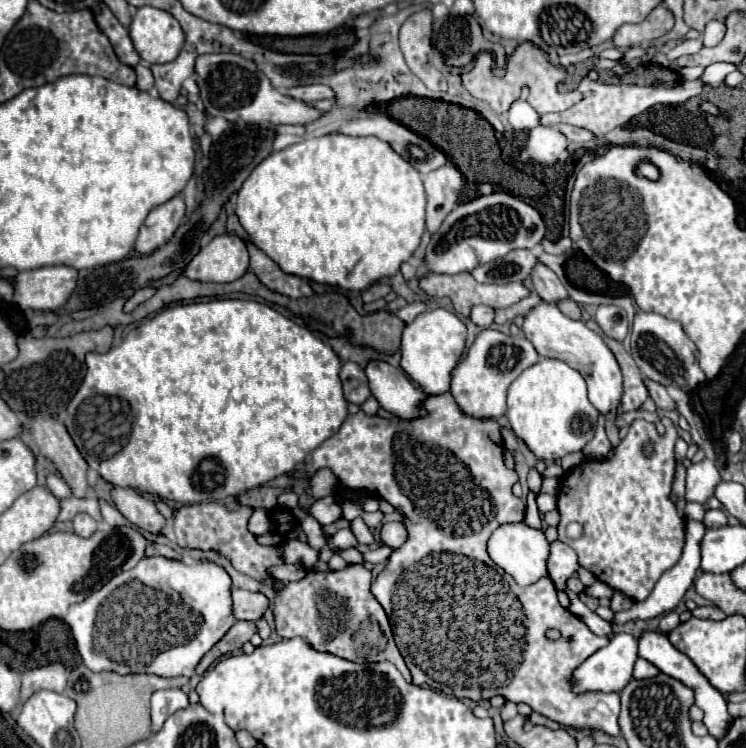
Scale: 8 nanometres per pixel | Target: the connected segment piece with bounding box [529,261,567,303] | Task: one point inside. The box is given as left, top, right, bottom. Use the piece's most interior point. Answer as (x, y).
(545, 282)

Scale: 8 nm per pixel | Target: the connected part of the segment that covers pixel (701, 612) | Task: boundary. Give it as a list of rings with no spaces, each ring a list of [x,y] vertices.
[[[697,607],[695,611],[693,611],[693,615],[695,617],[701,617],[701,619],[723,619],[725,615],[723,615],[723,611],[721,609],[717,609],[717,607]]]

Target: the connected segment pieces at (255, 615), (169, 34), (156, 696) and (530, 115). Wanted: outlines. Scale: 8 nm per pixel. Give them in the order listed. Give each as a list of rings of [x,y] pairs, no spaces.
[[[233,587],[231,591],[231,599],[233,599],[233,615],[235,619],[241,621],[257,621],[269,605],[269,599],[265,595],[243,591],[237,587]]]
[[[155,7],[137,9],[129,25],[129,35],[141,59],[151,65],[173,61],[185,41],[179,21]]]
[[[163,689],[155,691],[151,697],[151,721],[153,731],[159,731],[161,725],[169,715],[173,715],[179,709],[185,709],[189,705],[187,693],[181,689]]]
[[[525,97],[517,99],[509,109],[509,123],[517,131],[529,131],[539,125],[541,115],[527,103]]]

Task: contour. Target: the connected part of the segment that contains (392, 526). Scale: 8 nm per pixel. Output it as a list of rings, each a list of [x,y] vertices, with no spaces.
[[[385,523],[385,525],[381,527],[381,531],[379,531],[379,539],[381,539],[385,545],[393,547],[393,549],[401,547],[401,545],[405,543],[405,539],[407,539],[405,525],[403,525],[403,523]]]

